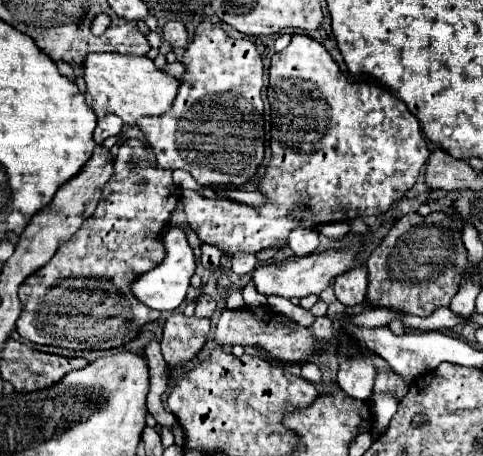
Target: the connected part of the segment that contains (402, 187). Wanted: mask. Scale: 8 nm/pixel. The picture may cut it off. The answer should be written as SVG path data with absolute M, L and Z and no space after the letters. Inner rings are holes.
M295 34L283 52L271 56L267 98L271 104L273 158L265 178L259 182L259 190L269 202L255 208L225 198L203 198L195 190L183 190L181 196L191 230L201 242L217 246L227 256L239 252L257 254L269 246L283 246L289 232L299 226L315 228L325 222L349 222L359 216L381 214L411 190L431 154L421 124L405 102L381 86L349 80L325 46L309 36Z

